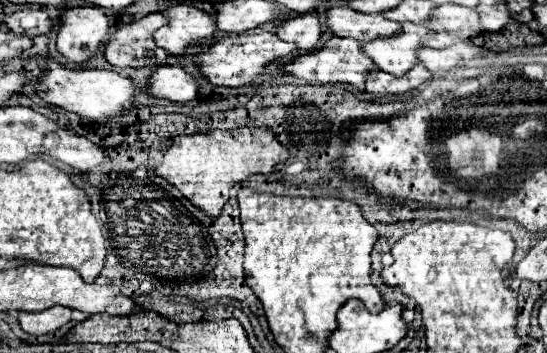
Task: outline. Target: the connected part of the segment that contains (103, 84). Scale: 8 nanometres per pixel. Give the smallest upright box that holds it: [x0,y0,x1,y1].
[21,37,137,123]

